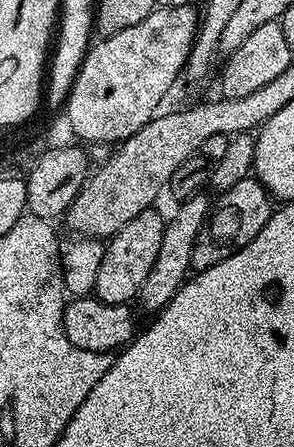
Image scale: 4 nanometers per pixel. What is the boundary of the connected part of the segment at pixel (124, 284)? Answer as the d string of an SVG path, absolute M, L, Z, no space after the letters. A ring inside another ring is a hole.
M155 207L142 210L142 214L130 218L130 222L122 226L122 230L107 237L103 245L102 262L92 288L96 299L107 304L131 305L139 297L142 282L146 282L146 274L150 274L150 270L154 268L154 262L158 260L158 250L162 250L166 220L156 211Z

